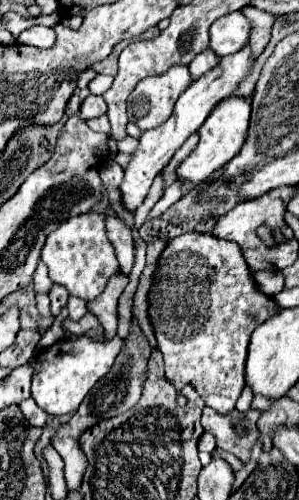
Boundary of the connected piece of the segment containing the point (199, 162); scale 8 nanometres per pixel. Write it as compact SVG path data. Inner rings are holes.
M226 97L224 101L220 101L212 113L208 115L208 119L204 121L204 125L198 129L200 133L200 143L198 147L182 161L182 165L178 167L178 179L186 181L186 183L200 183L210 179L210 175L218 169L224 167L224 163L228 163L234 155L240 153L240 149L244 147L244 141L248 137L248 127L250 127L250 107L252 97Z

